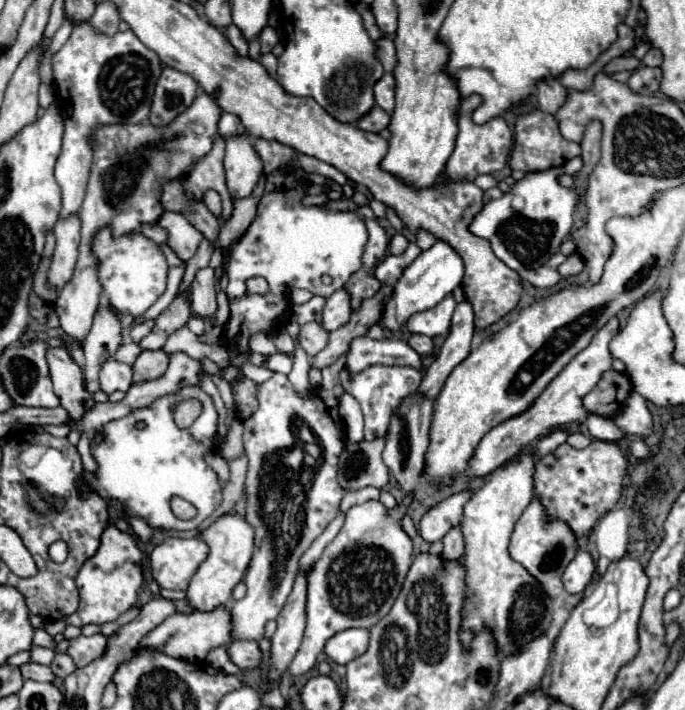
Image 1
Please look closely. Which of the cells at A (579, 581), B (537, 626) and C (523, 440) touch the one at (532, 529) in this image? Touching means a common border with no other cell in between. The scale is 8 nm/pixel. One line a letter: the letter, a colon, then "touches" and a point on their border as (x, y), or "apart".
A: touches (564, 570)
B: touches (521, 563)
C: apart

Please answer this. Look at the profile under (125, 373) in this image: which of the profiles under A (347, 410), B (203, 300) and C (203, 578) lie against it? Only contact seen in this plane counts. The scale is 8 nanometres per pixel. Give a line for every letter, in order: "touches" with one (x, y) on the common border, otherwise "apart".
A: apart
B: apart
C: apart

